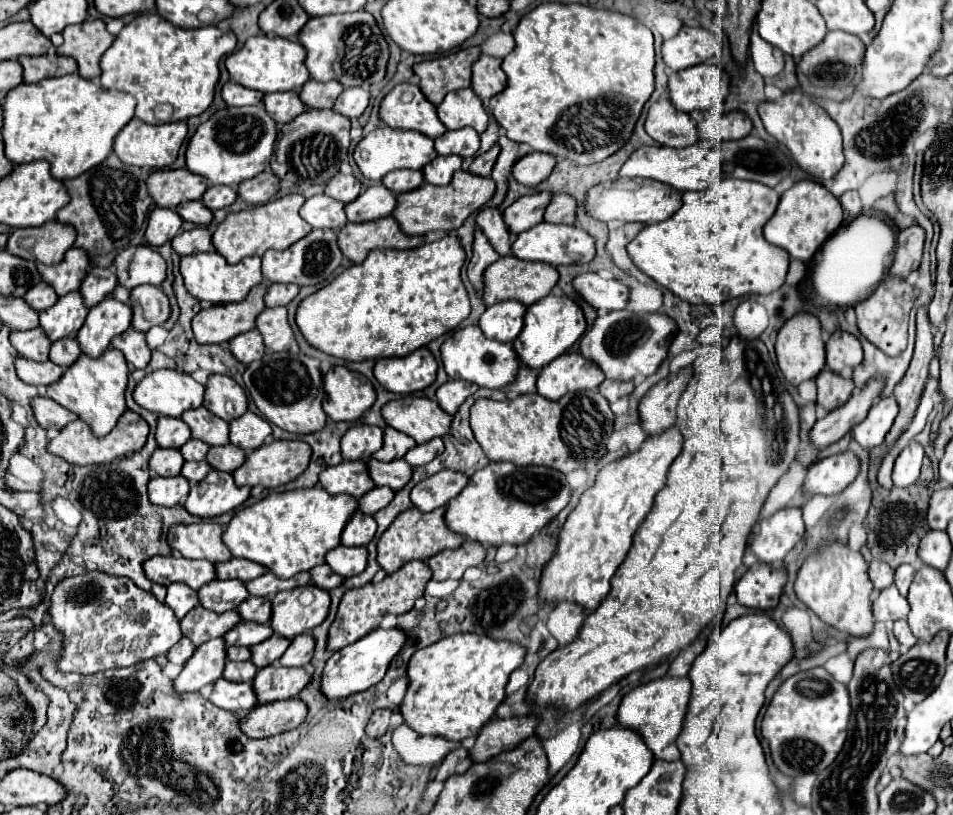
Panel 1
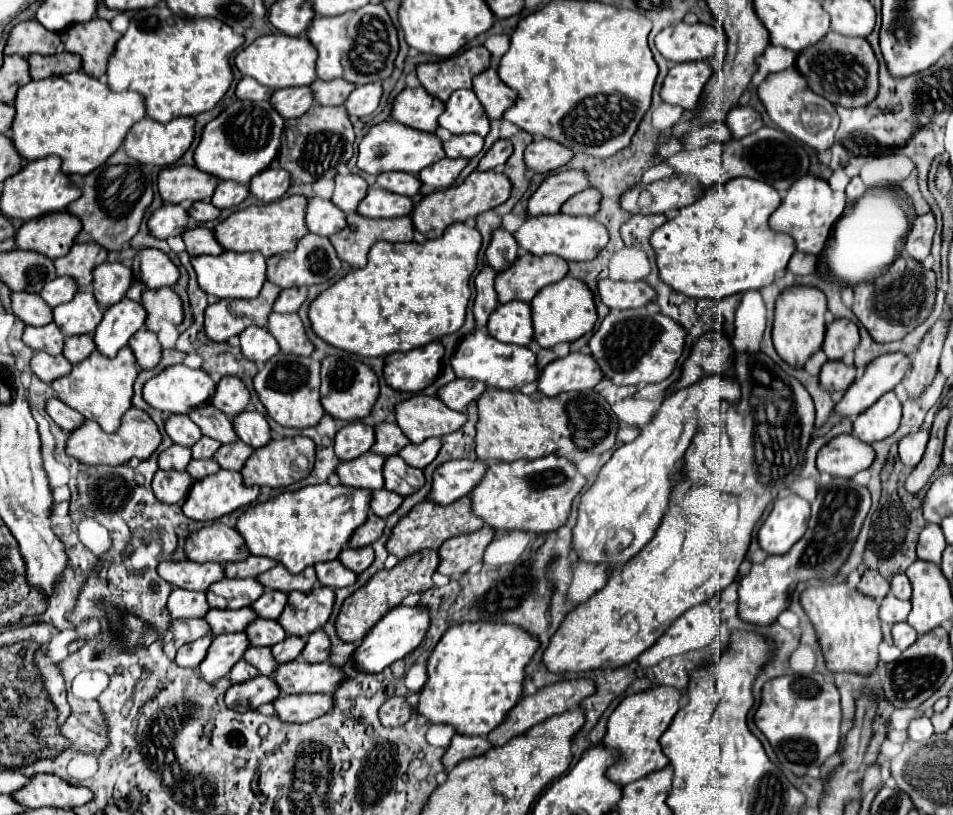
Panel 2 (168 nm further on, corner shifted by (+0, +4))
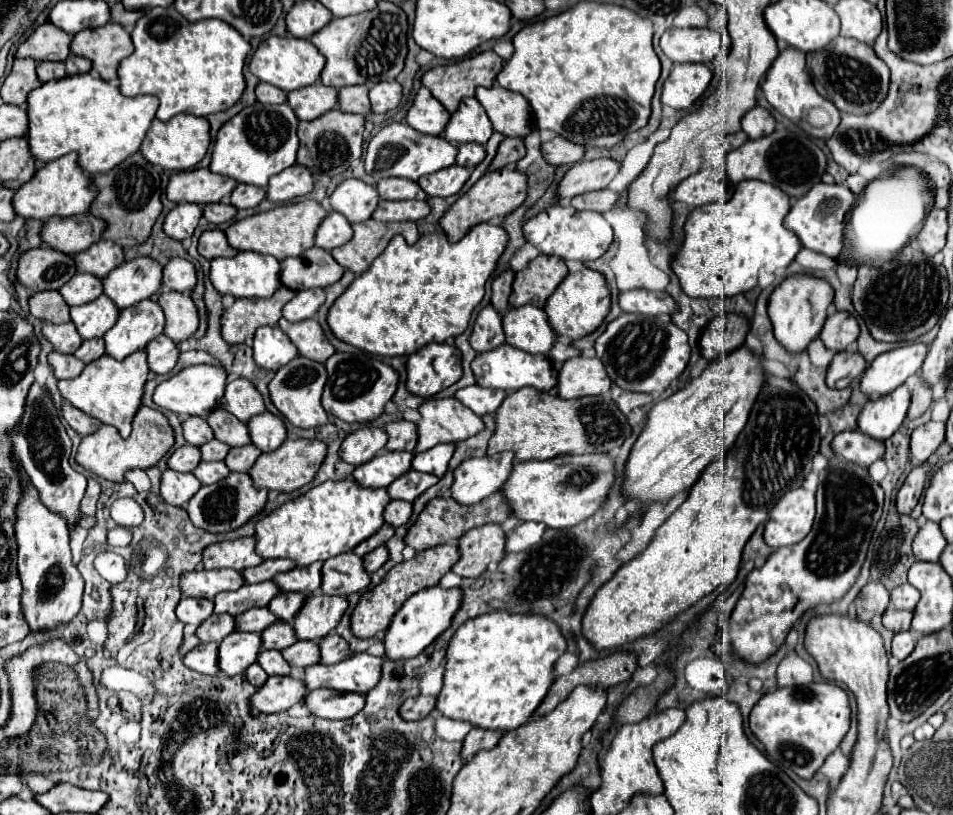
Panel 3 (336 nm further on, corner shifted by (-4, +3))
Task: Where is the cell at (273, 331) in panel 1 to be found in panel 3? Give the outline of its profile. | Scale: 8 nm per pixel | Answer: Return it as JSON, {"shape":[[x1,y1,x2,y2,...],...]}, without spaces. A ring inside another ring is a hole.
{"shape":[[280,318,278,328,294,342,300,356,306,356,314,362,326,362,326,358,330,358,330,354,334,354,334,348,326,340,316,318,302,320,302,322,288,322,288,320]]}

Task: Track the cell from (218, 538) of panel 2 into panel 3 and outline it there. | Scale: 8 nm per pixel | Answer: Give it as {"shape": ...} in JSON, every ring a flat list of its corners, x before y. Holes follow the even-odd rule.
{"shape":[[254,536,246,538,234,538,224,540,206,546,202,552,202,564,204,568,232,568,232,570,244,570,250,566,258,566,262,558,254,552]]}

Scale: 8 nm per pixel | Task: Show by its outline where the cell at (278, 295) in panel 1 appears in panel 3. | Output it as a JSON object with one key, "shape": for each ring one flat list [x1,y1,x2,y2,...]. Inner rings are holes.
{"shape":[[302,290,296,292,296,296,284,306,284,318,288,322,300,322,306,318,312,318,316,310,324,302,324,290]]}

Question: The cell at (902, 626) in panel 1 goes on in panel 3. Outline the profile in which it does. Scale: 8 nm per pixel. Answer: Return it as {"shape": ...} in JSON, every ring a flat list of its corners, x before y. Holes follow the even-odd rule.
{"shape":[[896,632,892,638,892,656,896,656,898,660,904,660,906,656,910,656,910,652,914,650,914,636,912,632]]}

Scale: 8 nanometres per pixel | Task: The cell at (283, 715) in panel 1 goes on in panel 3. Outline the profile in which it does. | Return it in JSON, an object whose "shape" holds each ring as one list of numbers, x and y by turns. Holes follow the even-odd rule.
{"shape":[[312,690,304,696,304,704,318,718,346,720,364,706,362,694,338,694,334,690]]}

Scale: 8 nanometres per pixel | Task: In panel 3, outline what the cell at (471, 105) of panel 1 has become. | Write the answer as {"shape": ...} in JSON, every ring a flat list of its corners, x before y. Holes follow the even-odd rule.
{"shape":[[464,98,458,110,450,116,450,122,444,130,444,138,452,144,478,142,484,146,492,132,494,128,484,106,476,98]]}

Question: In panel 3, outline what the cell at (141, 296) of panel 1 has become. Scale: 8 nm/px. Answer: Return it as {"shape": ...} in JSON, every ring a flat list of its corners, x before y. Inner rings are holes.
{"shape":[[164,290,158,296,158,304,164,310,166,326,164,334,174,342,182,342,190,338,198,328,198,312,188,294,182,292,168,292]]}

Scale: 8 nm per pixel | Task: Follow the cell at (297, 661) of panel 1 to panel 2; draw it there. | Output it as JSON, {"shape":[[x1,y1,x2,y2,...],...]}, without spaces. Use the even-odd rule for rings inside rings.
{"shape":[[322,629,310,633,310,637,306,639,306,647,304,647,300,657,308,663,328,661,328,657,330,657,330,639,328,639,328,635]]}

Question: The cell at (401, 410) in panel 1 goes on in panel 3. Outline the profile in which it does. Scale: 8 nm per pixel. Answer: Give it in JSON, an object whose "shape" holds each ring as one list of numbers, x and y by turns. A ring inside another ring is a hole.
{"shape":[[432,398,418,406,420,422,418,428,418,452,430,450,442,442,458,442,462,438,470,438,484,428,480,416,472,410,466,410,456,398]]}

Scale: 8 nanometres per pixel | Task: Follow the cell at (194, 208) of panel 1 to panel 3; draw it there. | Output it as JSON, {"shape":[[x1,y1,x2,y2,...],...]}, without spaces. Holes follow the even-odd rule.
{"shape":[[226,202,206,204,206,206,202,208,202,216,204,216,210,224,222,224,222,222,228,222,234,214,236,214,236,208,234,208,232,204,226,204]]}

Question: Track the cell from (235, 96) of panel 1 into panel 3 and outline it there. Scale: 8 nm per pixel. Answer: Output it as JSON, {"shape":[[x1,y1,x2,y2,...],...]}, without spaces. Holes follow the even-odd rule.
{"shape":[[260,82,254,90,258,102,262,104,282,104,286,102,286,92,280,90,280,88,274,88,272,84,266,84,266,82]]}

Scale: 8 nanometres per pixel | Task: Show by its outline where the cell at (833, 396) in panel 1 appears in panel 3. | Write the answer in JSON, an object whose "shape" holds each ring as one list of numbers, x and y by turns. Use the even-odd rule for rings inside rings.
{"shape":[[834,354,828,374,826,374,826,384,830,388,848,388,862,372,866,370,866,362,860,354]]}

